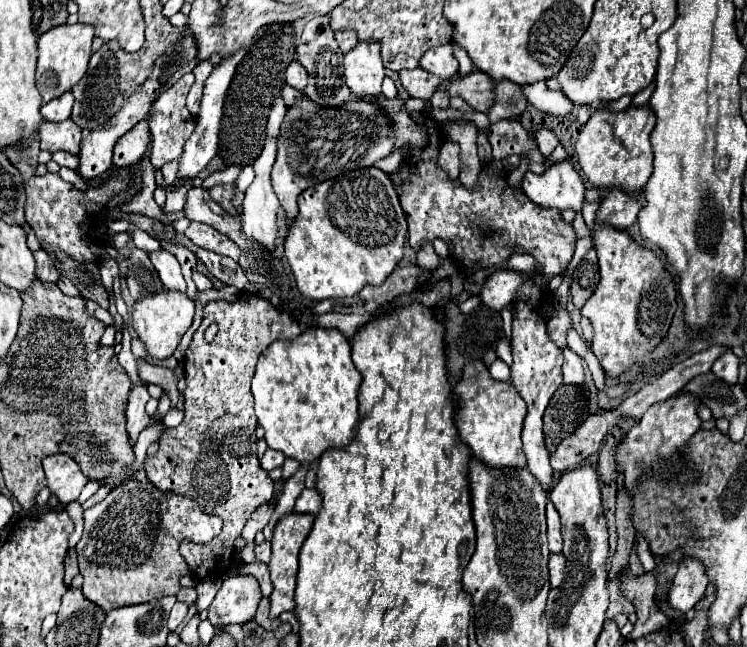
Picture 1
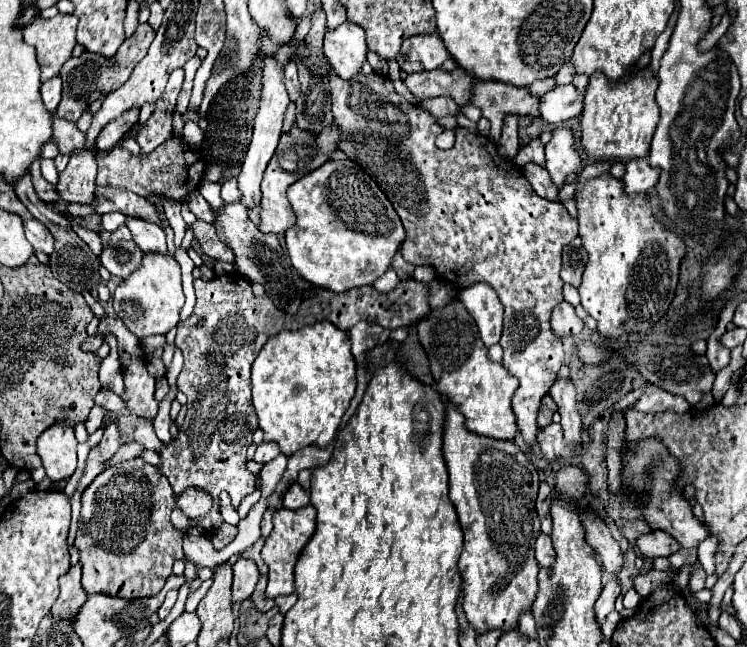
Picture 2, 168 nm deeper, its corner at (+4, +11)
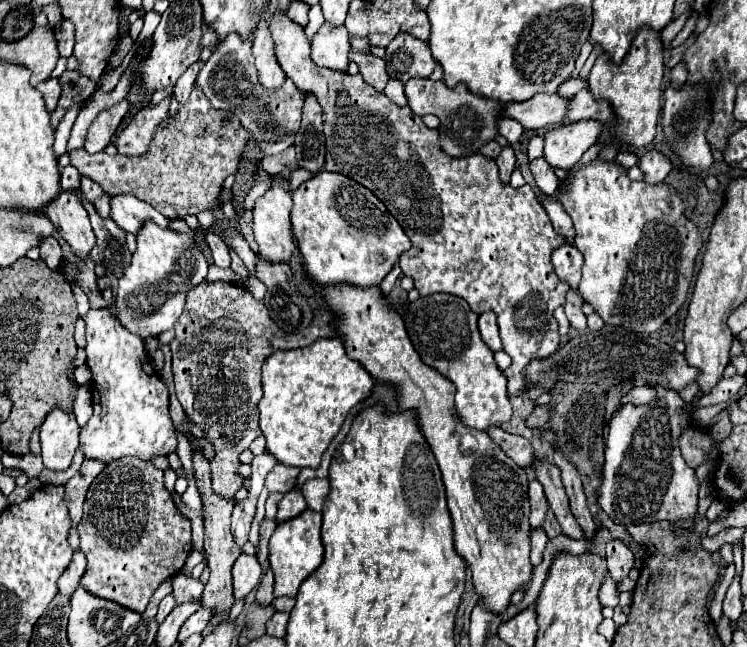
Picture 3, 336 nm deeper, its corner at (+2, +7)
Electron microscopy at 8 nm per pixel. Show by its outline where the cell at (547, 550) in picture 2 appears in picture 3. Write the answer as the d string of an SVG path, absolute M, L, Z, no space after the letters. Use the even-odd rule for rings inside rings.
M532 528L530 532L530 562L532 566L538 566L542 562L542 552L546 548L548 536L542 528Z

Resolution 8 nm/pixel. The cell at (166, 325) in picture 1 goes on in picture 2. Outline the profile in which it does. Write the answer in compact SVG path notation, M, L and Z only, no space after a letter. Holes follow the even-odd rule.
M144 254L142 266L134 270L112 294L114 310L118 318L140 338L168 334L180 318L180 310L184 306L184 292L182 292L182 278L180 266L172 256L162 254Z

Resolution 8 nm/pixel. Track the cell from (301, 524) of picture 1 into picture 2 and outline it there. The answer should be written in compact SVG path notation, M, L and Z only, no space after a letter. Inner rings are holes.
M304 506L300 510L280 508L274 514L274 530L266 538L264 548L262 548L262 560L270 568L266 598L274 600L276 596L286 596L286 594L294 592L294 564L296 564L300 550L306 546L306 542L314 534L314 528L316 528L316 510L312 506Z

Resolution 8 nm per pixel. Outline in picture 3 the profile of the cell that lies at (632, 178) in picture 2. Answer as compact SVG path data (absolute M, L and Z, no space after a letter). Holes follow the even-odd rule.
M650 150L646 152L642 158L640 158L640 164L638 164L644 172L644 180L648 184L660 184L664 182L664 178L668 176L668 172L672 170L672 164L670 160L658 152L658 150Z

